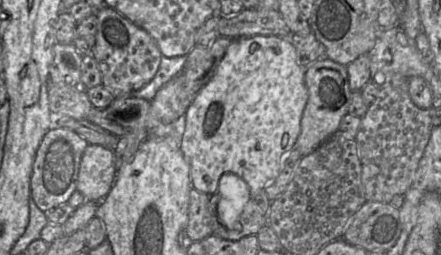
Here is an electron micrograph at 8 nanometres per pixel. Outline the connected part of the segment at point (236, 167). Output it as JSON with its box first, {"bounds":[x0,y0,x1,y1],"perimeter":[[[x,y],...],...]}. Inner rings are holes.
{"bounds":[180,35,308,198],"perimeter":[[[256,35],[237,38],[231,42],[213,77],[200,90],[186,112],[185,130],[180,140],[180,148],[190,167],[190,177],[193,188],[208,195],[215,194],[218,192],[221,176],[227,172],[231,172],[241,177],[248,184],[250,196],[254,198],[254,196],[264,190],[266,186],[278,176],[285,156],[293,148],[301,130],[301,118],[308,100],[308,90],[304,79],[305,72],[306,68],[300,63],[296,49],[289,38]]]}

